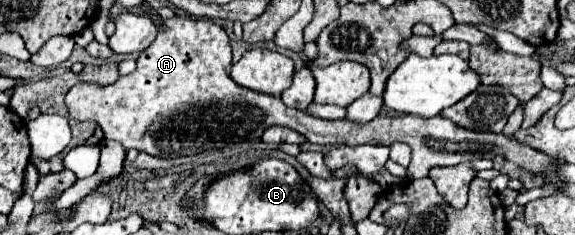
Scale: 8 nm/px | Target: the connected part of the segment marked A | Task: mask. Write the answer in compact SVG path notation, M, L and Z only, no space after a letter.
M173 17L165 21L165 29L157 33L157 39L149 45L147 51L143 51L137 59L137 69L129 75L119 77L111 85L99 85L99 83L79 83L73 85L65 97L65 105L69 109L69 115L75 121L95 121L101 125L105 131L107 139L113 141L103 141L101 143L101 163L99 169L93 177L81 179L75 185L71 185L61 199L55 205L49 206L48 211L59 211L65 207L71 207L73 203L81 201L87 193L91 193L101 179L109 179L117 173L123 171L123 161L125 161L125 149L137 149L145 151L153 157L183 157L183 155L195 155L207 149L221 149L229 147L237 141L245 139L259 139L267 127L281 125L299 131L307 141L311 143L321 143L321 145L391 145L395 141L403 141L413 149L413 163L411 163L411 173L407 173L409 179L419 179L427 177L427 173L435 165L457 165L457 163L467 163L471 159L493 159L495 155L505 155L509 161L517 163L521 169L531 171L531 173L543 173L547 177L555 177L553 167L555 161L547 157L545 153L539 153L531 149L529 145L519 145L515 139L507 139L503 133L477 133L463 129L455 125L453 121L435 115L435 117L375 117L369 123L351 123L345 119L339 121L325 121L313 115L307 115L305 111L285 107L279 97L263 95L257 91L249 91L241 85L237 85L231 75L231 45L227 33L211 23L209 19L187 19L187 17Z

